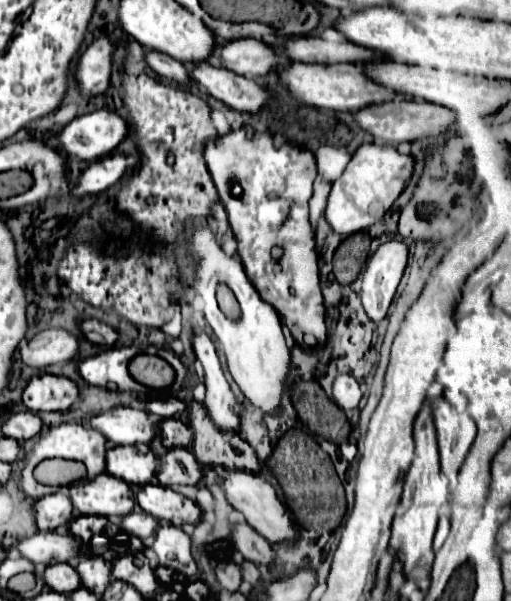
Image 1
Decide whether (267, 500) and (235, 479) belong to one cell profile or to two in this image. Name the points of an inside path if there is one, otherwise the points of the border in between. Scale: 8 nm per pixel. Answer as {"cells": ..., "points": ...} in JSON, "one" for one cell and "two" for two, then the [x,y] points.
{"cells":"one","points":[[251,488]]}

